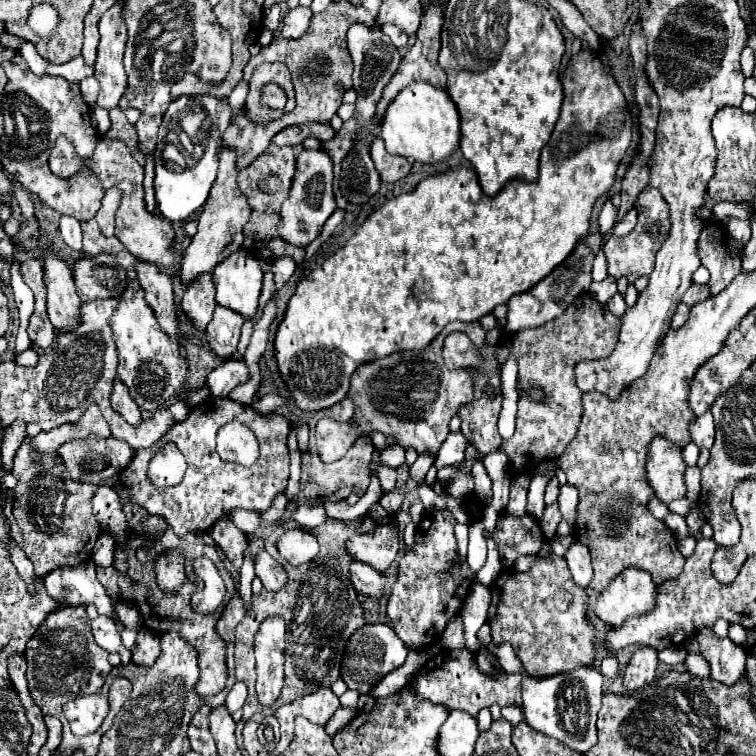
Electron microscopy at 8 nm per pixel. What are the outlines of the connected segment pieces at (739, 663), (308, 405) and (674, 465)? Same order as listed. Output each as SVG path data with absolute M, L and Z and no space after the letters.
M703 628L697 632L699 654L711 666L711 678L733 686L745 674L745 648L733 644L729 638L717 638L713 630Z
M581 50L579 54L573 54L561 74L561 84L563 84L563 106L561 106L561 114L559 120L555 124L555 130L551 134L551 140L543 146L541 150L541 162L539 162L539 180L537 182L529 182L529 180L511 180L509 184L505 184L501 188L501 192L497 196L487 196L483 194L477 174L471 168L451 168L443 174L437 176L429 176L423 182L417 184L417 188L409 194L401 194L393 200L389 200L387 204L383 204L379 210L375 210L357 230L357 234L333 256L329 256L319 268L315 268L307 278L303 278L297 284L295 294L289 300L287 312L283 322L279 324L277 330L277 338L275 338L275 358L279 364L279 372L291 392L291 396L295 398L295 404L305 410L305 412L317 412L323 408L329 408L337 402L341 402L347 396L349 390L349 378L351 374L365 362L373 360L373 358L385 358L393 352L401 352L401 350L421 350L425 346L429 346L429 342L453 320L461 320L461 322L475 322L487 314L493 312L495 306L499 304L507 304L507 300L515 294L521 294L529 288L533 288L537 282L541 282L545 276L549 276L553 272L555 266L559 266L573 250L575 246L585 240L589 236L589 220L591 220L591 212L593 206L597 202L599 196L607 194L615 182L615 174L617 174L617 166L623 160L629 144L631 144L631 132L633 132L633 120L631 120L631 112L629 106L623 98L623 92L619 90L615 78L605 72L603 62L599 60L597 54L589 52L589 50Z
M657 436L647 454L647 480L655 490L655 496L669 506L669 502L677 498L685 498L685 462L681 458L681 448L671 444L669 440Z

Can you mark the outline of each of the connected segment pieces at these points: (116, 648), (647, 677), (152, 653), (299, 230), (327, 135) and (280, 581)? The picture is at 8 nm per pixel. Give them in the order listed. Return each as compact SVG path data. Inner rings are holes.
M97 616L93 622L91 622L91 632L93 632L93 638L95 642L107 650L107 652L117 652L121 656L121 662L123 664L129 664L131 660L131 654L123 654L125 652L125 646L119 638L119 630L117 630L117 624L105 616Z
M643 646L639 648L627 662L625 674L623 674L623 686L627 692L635 692L649 684L655 678L655 668L657 668L657 650Z
M141 630L137 636L137 644L131 648L133 652L133 662L139 666L149 666L155 664L157 656L161 654L161 638L155 632Z
M301 150L297 156L297 170L293 176L291 192L285 204L281 204L281 224L279 224L279 238L293 244L293 246L307 246L311 244L323 230L327 218L335 212L335 198L333 198L333 164L323 150Z
M313 122L313 124L307 124L305 128L307 128L307 136L313 136L313 138L317 138L317 140L321 140L321 142L331 140L333 134L335 134L335 130L329 128L327 124L317 124L317 122Z
M265 550L257 552L255 556L255 576L263 582L265 590L273 590L273 592L281 590L287 582L285 570Z

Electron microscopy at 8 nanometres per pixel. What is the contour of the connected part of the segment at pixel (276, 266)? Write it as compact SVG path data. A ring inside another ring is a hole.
M281 258L281 260L273 262L271 270L273 270L273 276L275 276L277 290L281 290L291 280L291 276L295 274L295 268L297 268L297 264L291 258Z

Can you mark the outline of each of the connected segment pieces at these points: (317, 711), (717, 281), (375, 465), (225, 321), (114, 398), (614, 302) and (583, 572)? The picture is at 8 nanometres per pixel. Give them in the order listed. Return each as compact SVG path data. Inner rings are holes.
M321 688L315 694L307 694L299 700L299 714L319 726L325 726L337 708L339 698L329 688Z
M711 220L705 222L697 240L697 254L711 274L711 296L719 294L741 272L741 252L735 248L733 238L727 234L723 224L713 224Z
M379 458L369 462L369 470L371 470L371 474L373 474L373 476L377 476L377 478L379 478L381 490L391 492L391 490L395 488L395 484L397 484L397 480L395 480L395 478L397 478L397 474L395 474L395 470L393 470L393 468L389 468L389 466L381 466L381 460L379 460Z
M217 306L211 322L205 328L209 350L219 358L231 358L237 352L237 342L243 326L243 318L229 308Z
M117 376L117 380L113 382L113 392L111 392L109 400L111 400L113 410L119 412L129 424L133 424L133 426L141 424L141 412L139 412L137 404L135 404L135 402L131 400L131 396L129 396L129 388L125 388L125 384L121 384L119 376Z
M617 292L607 303L607 309L616 315L617 317L621 318L627 309L627 305L623 300L623 296Z
M575 540L569 546L569 550L565 552L565 562L567 562L567 566L573 574L575 584L581 586L581 588L587 588L587 584L593 578L593 566L591 566L591 560L589 560L589 550L581 542Z

